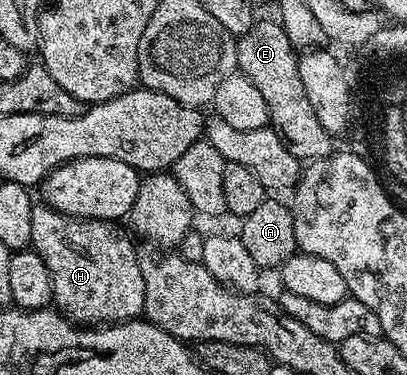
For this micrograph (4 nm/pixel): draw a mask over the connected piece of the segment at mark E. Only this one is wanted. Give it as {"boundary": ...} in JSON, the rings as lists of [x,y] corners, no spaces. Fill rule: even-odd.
{"boundary":[[[259,21],[249,33],[241,36],[237,43],[237,67],[242,75],[253,81],[253,85],[257,85],[257,89],[261,89],[261,97],[265,97],[265,105],[271,114],[270,126],[282,135],[293,157],[310,161],[332,154],[332,132],[324,129],[317,113],[313,113],[313,105],[309,105],[303,75],[299,71],[299,55],[282,23]]]}

